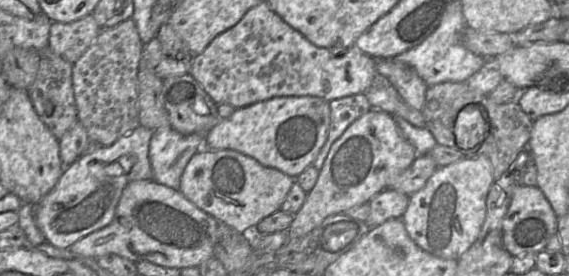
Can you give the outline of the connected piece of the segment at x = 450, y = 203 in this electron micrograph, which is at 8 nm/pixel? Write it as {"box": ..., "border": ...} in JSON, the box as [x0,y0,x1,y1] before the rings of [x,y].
{"box":[402,155,494,260],"border":[[[484,155],[438,167],[425,186],[410,196],[402,216],[409,236],[434,256],[458,260],[480,234],[486,218],[486,198],[494,181],[491,162]]]}

